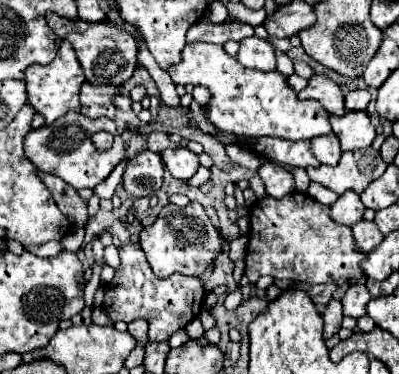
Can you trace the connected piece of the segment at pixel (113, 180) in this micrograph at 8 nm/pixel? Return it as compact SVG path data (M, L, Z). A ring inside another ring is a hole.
M127 159L119 162L119 164L115 166L115 170L111 172L111 176L95 188L95 194L97 194L99 198L111 198L111 196L115 194L115 188L117 188L117 184L121 182L121 176L123 176L123 172L125 172L125 168L127 168L127 162L129 162Z

